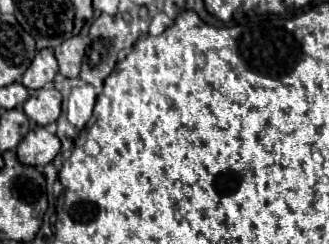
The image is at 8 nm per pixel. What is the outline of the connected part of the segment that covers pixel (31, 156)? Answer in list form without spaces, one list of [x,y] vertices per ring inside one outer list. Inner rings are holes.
[[[32,125],[28,135],[20,141],[20,145],[16,149],[18,159],[24,165],[32,165],[32,167],[44,167],[44,165],[52,163],[52,159],[58,155],[58,151],[60,151],[58,137],[48,133],[40,125]]]

